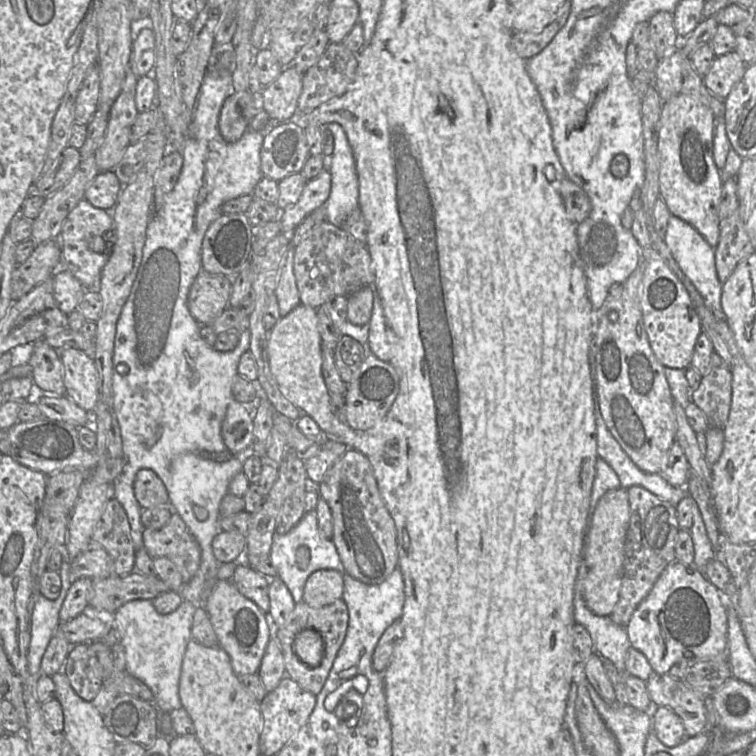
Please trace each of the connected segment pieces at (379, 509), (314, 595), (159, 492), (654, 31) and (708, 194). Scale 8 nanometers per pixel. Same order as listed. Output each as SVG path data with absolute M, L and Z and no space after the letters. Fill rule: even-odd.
M348 449L327 471L317 491L331 510L332 541L346 572L369 585L385 581L398 567L397 531L378 491L369 460L360 452Z
M317 570L307 579L303 602L313 608L321 608L342 599L344 581L336 570Z
M141 469L137 472L134 481L134 494L143 509L169 505L169 497L164 483L150 469Z
M659 11L649 20L649 41L658 60L678 48L681 39L673 24L673 13Z
M679 94L663 102L659 120L660 197L671 215L691 224L714 249L720 237L719 203L723 187L713 157L716 118L699 100Z

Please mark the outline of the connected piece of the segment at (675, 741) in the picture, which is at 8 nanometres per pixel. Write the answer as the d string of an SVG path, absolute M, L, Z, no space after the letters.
M661 706L652 710L653 730L667 747L676 747L687 738L681 718L670 708Z

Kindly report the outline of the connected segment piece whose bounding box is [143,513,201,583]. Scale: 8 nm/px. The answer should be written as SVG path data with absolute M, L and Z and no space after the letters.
M177 513L171 514L168 523L161 529L145 528L143 543L153 559L170 559L177 566L183 583L188 582L199 568L200 545Z

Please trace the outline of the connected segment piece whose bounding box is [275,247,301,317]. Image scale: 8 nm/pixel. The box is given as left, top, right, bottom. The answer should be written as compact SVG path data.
M290 247L286 254L285 261L279 274L278 286L275 291L281 317L286 316L301 304L294 274L295 248L296 247Z

